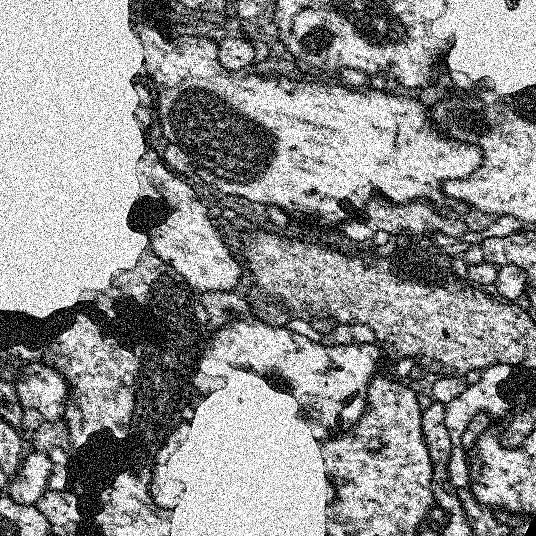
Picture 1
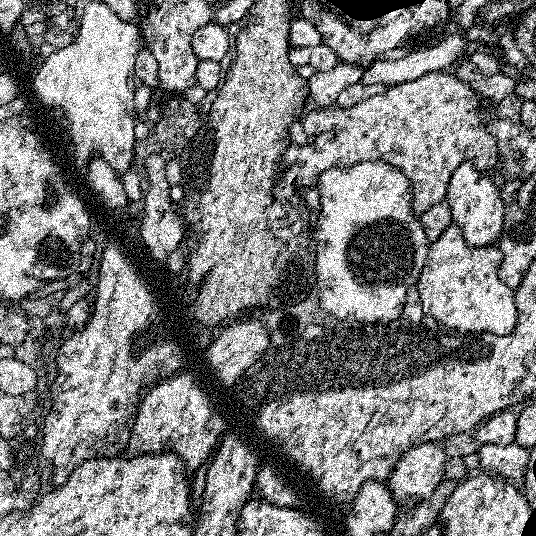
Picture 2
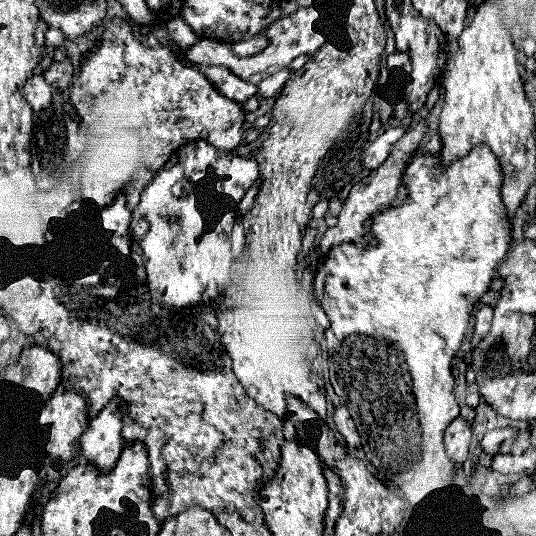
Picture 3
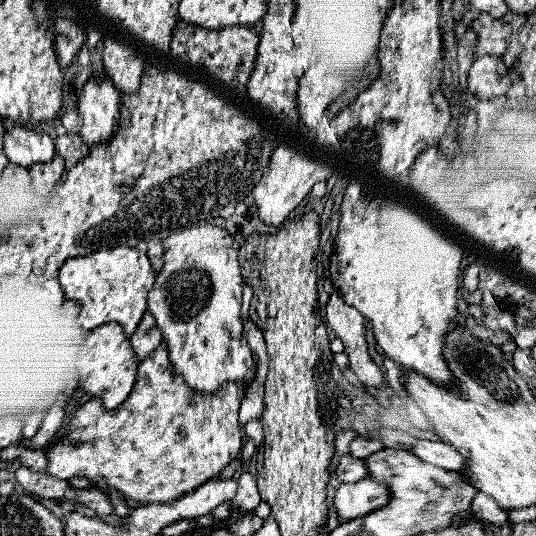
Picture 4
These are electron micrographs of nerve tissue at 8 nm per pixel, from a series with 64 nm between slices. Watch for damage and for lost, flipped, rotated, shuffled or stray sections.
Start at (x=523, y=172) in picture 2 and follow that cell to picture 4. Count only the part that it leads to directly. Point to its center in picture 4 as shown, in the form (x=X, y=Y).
(x=30, y=425)

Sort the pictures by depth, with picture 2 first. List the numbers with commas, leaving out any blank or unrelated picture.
2, 4, 1, 3

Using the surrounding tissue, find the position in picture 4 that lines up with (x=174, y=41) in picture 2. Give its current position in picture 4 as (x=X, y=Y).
(x=416, y=489)

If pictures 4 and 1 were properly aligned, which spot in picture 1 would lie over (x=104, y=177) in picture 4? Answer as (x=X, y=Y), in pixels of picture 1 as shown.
(x=93, y=415)

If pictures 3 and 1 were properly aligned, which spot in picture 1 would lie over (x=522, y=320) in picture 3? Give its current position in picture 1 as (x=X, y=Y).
(x=362, y=42)

